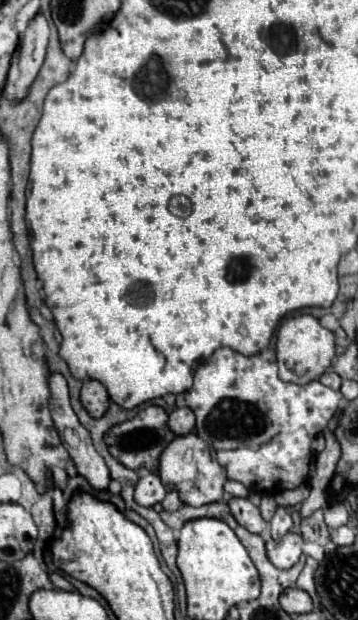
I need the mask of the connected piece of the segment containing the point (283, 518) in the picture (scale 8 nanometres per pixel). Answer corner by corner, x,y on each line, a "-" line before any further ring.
278,507
276,515
274,515
274,517
272,517
272,521
270,521
272,537
274,537
274,539
282,539
282,535
286,535
290,529
292,529
292,517
290,517
288,509

